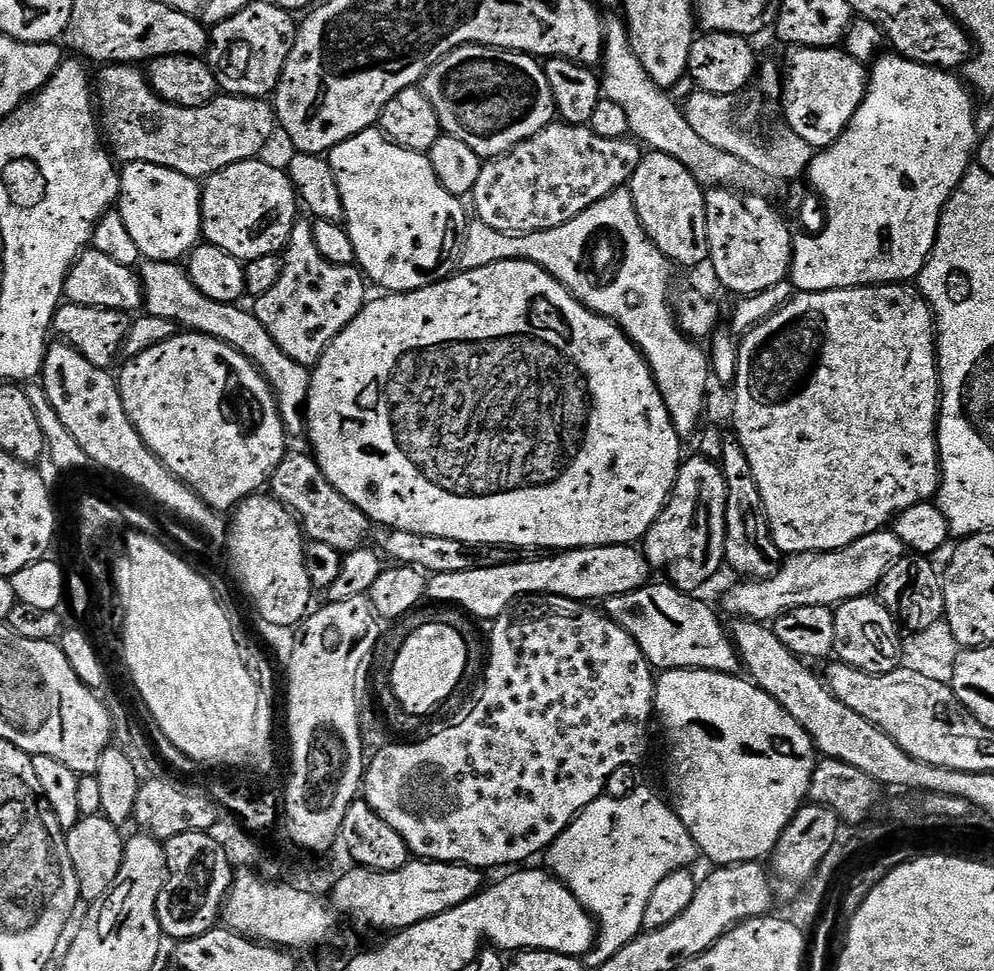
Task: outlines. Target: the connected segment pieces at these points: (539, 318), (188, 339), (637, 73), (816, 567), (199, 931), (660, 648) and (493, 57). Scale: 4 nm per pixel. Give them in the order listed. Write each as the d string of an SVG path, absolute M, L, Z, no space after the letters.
M499 260L493 264L484 262L479 266L469 267L467 270L457 271L455 274L437 280L436 283L426 286L422 290L413 292L393 292L380 294L380 297L369 299L364 309L346 325L342 334L334 338L334 342L324 351L324 356L311 369L312 388L308 392L308 407L306 409L306 436L312 439L311 451L316 457L316 465L322 470L336 490L358 510L362 510L373 525L385 524L388 530L406 530L423 536L437 536L438 538L458 538L458 542L478 542L479 544L509 544L521 550L527 548L548 548L544 550L571 550L573 548L601 548L611 544L635 545L643 541L644 535L654 526L658 514L668 504L672 496L672 488L676 484L676 476L680 472L682 455L680 444L682 437L676 433L674 422L670 418L670 410L656 379L652 376L652 367L644 360L640 349L633 344L627 332L615 320L607 320L597 312L591 312L584 301L572 294L561 280L554 279L542 266L532 264L529 260Z
M185 331L183 334L177 334L174 338L162 342L150 350L146 350L146 354L138 354L137 356L131 357L127 363L128 365L121 370L120 376L118 372L122 406L126 410L130 422L136 427L138 434L144 440L146 447L152 451L182 483L189 484L189 486L191 486L199 496L204 497L213 508L217 510L229 508L229 510L232 510L240 505L242 501L247 500L248 497L257 495L257 493L263 489L260 487L262 487L263 484L265 487L265 485L271 481L274 470L280 465L282 458L286 455L286 447L284 448L284 436L286 437L284 419L280 416L280 407L276 405L276 395L272 393L272 388L267 380L265 380L264 375L262 375L259 368L257 368L251 360L247 360L237 348L231 348L229 344L213 336L203 336L201 332Z
M610 14L604 16L604 54L602 57L602 96L610 102L618 102L626 118L630 118L630 132L641 145L651 151L661 152L686 166L690 174L705 189L721 186L732 188L732 180L740 180L740 168L747 162L730 154L726 150L718 150L718 146L710 146L686 122L683 107L671 100L669 93L660 88L646 74L644 64L634 54L632 43L628 37L628 26L623 15Z
M881 530L858 538L845 548L829 552L797 552L789 555L780 565L780 570L770 578L753 581L744 580L736 585L726 596L724 604L733 617L767 623L777 616L802 606L826 606L832 608L845 604L859 596L867 596L879 589L880 580L906 555L903 541L895 531Z
M206 832L178 834L167 840L164 853L168 859L168 877L158 898L161 933L173 936L176 942L198 938L217 927L221 919L224 901L232 888L234 863Z
M649 582L643 588L610 596L603 601L602 611L638 642L653 669L701 668L711 672L739 673L742 660L731 635L720 625L715 610L706 601L695 600L695 595L681 592L675 584L663 583Z
M464 44L424 75L422 87L438 114L441 129L470 146L482 158L500 156L534 138L557 115L541 61L526 52Z

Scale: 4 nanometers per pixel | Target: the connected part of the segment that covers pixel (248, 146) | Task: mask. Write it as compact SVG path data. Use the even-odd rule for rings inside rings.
M109 64L99 69L100 77L95 77L94 92L98 97L98 112L102 117L102 128L107 143L120 162L150 162L178 170L193 178L207 178L226 166L234 166L243 160L254 160L268 144L272 131L277 131L275 107L267 99L255 96L217 95L209 104L197 108L183 108L166 102L152 89L147 75L139 67L130 64Z

